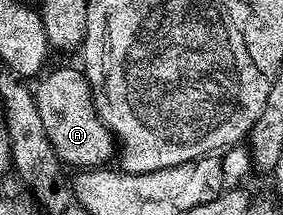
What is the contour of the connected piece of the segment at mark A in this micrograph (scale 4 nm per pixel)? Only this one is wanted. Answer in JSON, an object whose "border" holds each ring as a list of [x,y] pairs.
{"border":[[[76,66],[56,67],[50,71],[39,80],[40,84],[35,84],[34,94],[42,126],[46,129],[46,137],[50,137],[50,145],[54,145],[54,153],[58,153],[60,162],[69,168],[100,169],[111,164],[108,162],[111,159],[113,162],[118,144],[112,130],[98,117],[92,90],[83,70]]]}

